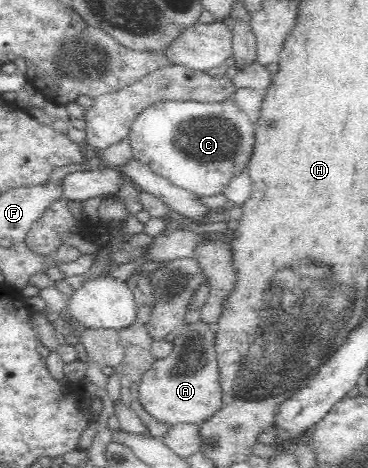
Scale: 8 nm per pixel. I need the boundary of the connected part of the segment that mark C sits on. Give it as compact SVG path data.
M199 101L157 103L137 117L129 133L135 159L149 165L156 173L174 185L200 196L218 196L249 161L255 141L255 127L248 116L234 102L207 104Z

